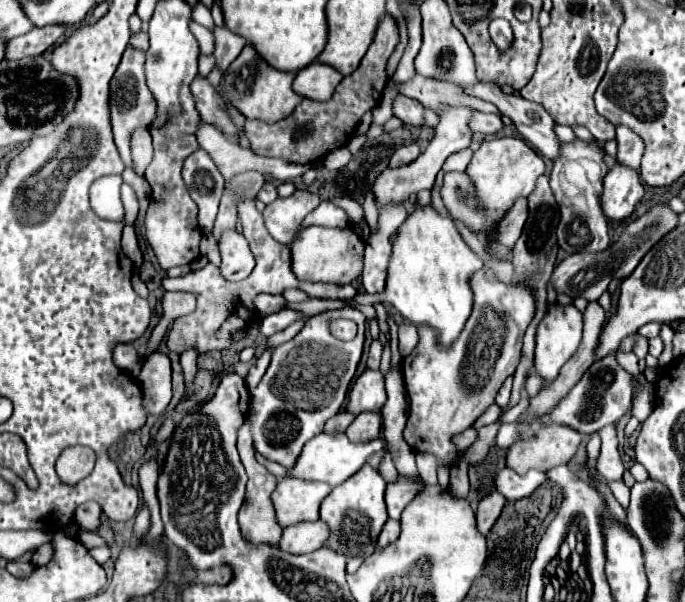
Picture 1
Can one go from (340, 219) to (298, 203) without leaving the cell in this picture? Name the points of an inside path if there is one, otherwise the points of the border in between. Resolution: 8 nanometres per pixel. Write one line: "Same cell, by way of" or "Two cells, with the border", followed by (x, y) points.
Two cells, with the border (294, 241), (294, 235), (296, 234), (298, 227), (301, 225), (301, 222), (310, 213), (313, 213), (319, 207), (319, 204), (322, 201)

